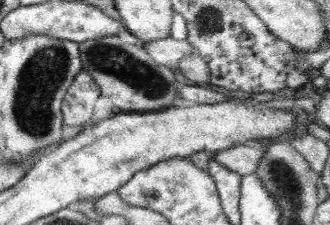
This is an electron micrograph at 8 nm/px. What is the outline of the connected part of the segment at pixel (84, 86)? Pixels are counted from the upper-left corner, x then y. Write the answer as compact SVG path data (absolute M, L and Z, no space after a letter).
M82 69L65 92L61 104L63 123L71 127L87 125L93 117L95 101L99 96L100 87L89 72Z

